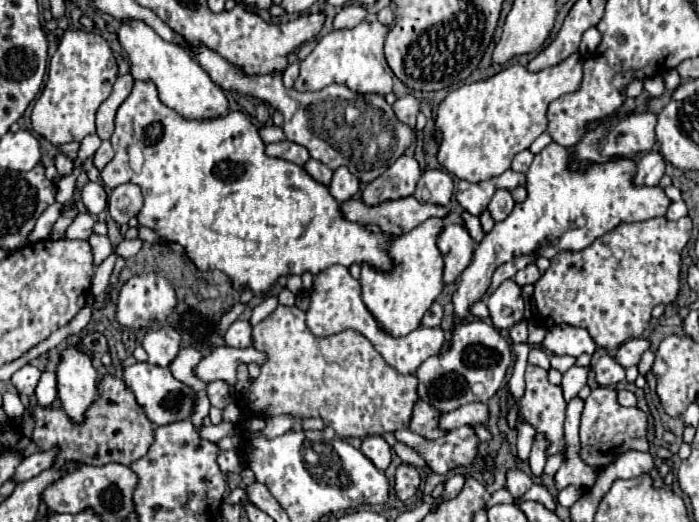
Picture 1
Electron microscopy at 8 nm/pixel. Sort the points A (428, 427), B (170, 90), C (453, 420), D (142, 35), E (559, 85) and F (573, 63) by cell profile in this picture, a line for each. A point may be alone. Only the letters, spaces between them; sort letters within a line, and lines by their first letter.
A
B D
C
E F

